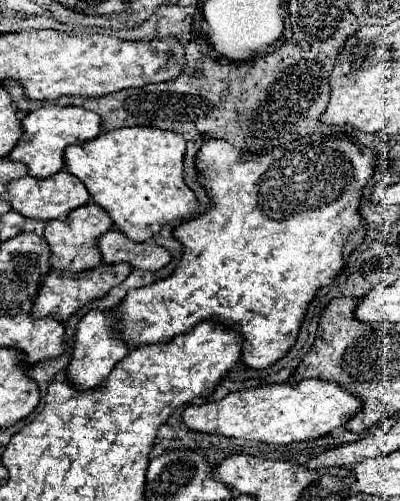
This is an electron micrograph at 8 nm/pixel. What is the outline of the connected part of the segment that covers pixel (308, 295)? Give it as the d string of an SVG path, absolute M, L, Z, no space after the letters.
M311 135L307 139L301 139L301 141L293 141L289 145L281 145L281 147L275 147L271 149L271 153L259 153L259 155L245 155L241 153L239 149L235 149L229 141L223 141L223 139L211 139L207 143L201 145L199 153L197 153L197 169L201 171L201 177L203 177L203 185L207 187L209 195L211 195L211 201L213 201L213 207L191 219L191 221L185 221L181 223L179 227L175 227L173 235L175 239L179 239L185 247L185 253L177 265L177 269L161 279L161 281L155 281L147 287L139 287L139 289L131 289L125 297L125 301L117 307L117 315L121 319L121 327L119 333L123 333L123 339L127 341L133 341L135 347L137 345L143 345L143 343L161 343L161 341L167 341L175 335L181 335L181 333L187 333L191 331L199 321L203 319L217 319L221 323L225 323L225 327L239 327L239 331L245 335L245 345L243 345L243 359L241 363L245 363L247 367L255 367L255 369L265 369L269 365L273 365L275 361L279 361L281 357L285 357L285 353L295 345L297 341L297 333L299 333L299 327L305 319L305 313L307 313L307 307L309 303L315 299L317 291L325 285L331 285L335 281L335 277L341 273L341 269L345 267L345 255L343 255L343 247L347 243L347 239L351 237L359 237L359 241L365 239L367 235L367 227L365 227L365 219L361 217L359 213L359 205L361 205L361 195L363 195L363 189L365 185L373 179L373 175L377 173L377 165L379 165L379 157L375 155L373 149L369 147L363 147L357 139L353 137L331 137L331 139L325 139L323 135Z

